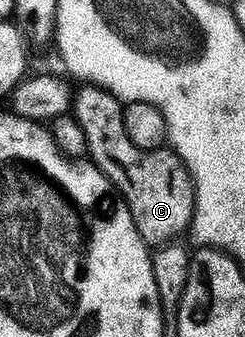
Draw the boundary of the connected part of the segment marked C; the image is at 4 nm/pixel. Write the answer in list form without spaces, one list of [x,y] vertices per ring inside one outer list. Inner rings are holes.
[[[83,87],[74,94],[73,116],[79,122],[81,131],[85,131],[87,152],[90,160],[98,167],[111,184],[116,194],[123,196],[122,204],[133,215],[135,230],[149,247],[166,247],[180,240],[183,232],[192,228],[195,220],[195,184],[185,163],[174,151],[166,148],[145,151],[139,149],[129,139],[123,123],[124,106],[119,98],[98,87]]]

